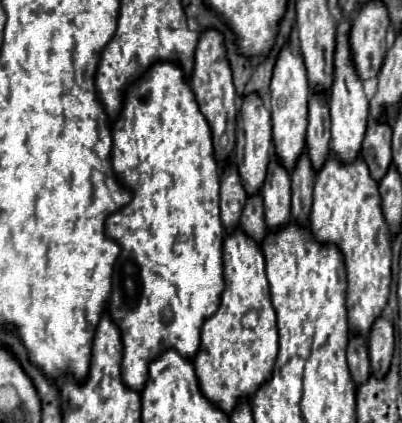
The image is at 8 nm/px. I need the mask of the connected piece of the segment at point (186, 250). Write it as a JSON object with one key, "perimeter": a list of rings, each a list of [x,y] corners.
{"perimeter":[[[161,62],[153,64],[145,76],[141,76],[139,82],[135,82],[125,96],[123,112],[119,120],[113,124],[113,170],[123,184],[125,190],[131,192],[131,202],[117,210],[109,220],[105,222],[105,234],[109,240],[115,240],[121,248],[121,254],[117,258],[117,266],[113,272],[113,292],[109,298],[109,316],[113,324],[121,330],[121,342],[123,342],[123,360],[121,360],[121,380],[125,382],[127,388],[141,392],[145,388],[145,382],[149,378],[149,362],[159,358],[165,350],[175,350],[183,358],[193,360],[197,354],[197,348],[201,344],[201,324],[217,312],[221,304],[221,288],[225,288],[223,282],[223,268],[221,268],[221,256],[223,256],[223,240],[225,240],[225,230],[221,228],[221,218],[219,218],[219,172],[217,172],[217,162],[213,160],[213,142],[211,142],[211,132],[209,124],[203,118],[199,104],[193,96],[193,90],[189,88],[189,82],[185,80],[185,74],[177,64],[171,62]]]}

